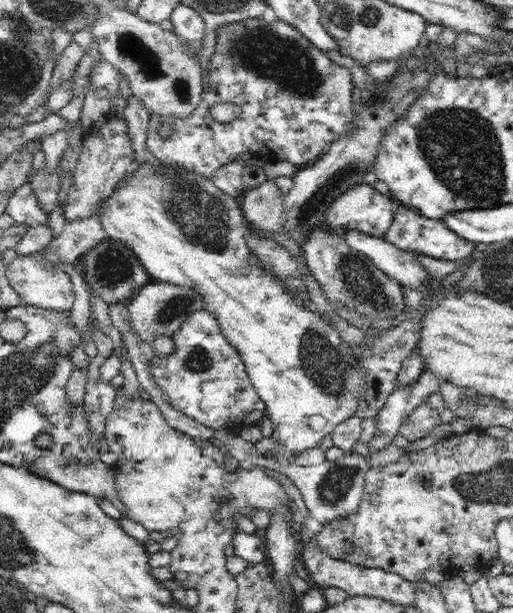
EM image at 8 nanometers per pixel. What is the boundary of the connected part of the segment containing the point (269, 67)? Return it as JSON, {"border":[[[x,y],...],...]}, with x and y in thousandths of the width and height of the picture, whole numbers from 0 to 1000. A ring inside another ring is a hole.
{"border":[[[487,28],[481,34],[472,31],[468,34],[452,34],[452,38],[437,38],[435,41],[429,41],[429,46],[423,49],[419,57],[423,60],[419,75],[419,78],[423,78],[423,85],[415,93],[409,93],[405,109],[402,109],[402,119],[398,119],[398,122],[402,122],[402,135],[398,135],[398,139],[407,137],[407,140],[394,145],[394,163],[388,175],[374,186],[339,197],[341,206],[347,207],[347,214],[326,228],[318,228],[306,217],[310,204],[304,207],[285,207],[283,237],[306,256],[308,263],[318,268],[351,268],[357,269],[363,277],[380,277],[382,281],[394,282],[398,287],[409,290],[417,289],[417,282],[421,282],[433,269],[441,269],[441,266],[448,266],[450,263],[464,259],[460,256],[468,256],[472,250],[491,253],[491,256],[509,259],[509,263],[517,263],[517,266],[563,263],[587,274],[620,263],[632,250],[639,248],[647,238],[657,235],[661,227],[674,222],[682,222],[682,225],[686,225],[696,219],[704,204],[696,201],[698,192],[694,192],[694,181],[690,179],[690,121],[686,121],[686,114],[673,108],[663,108],[663,104],[651,101],[651,98],[643,95],[639,86],[616,78],[616,73],[608,72],[608,67],[600,65],[600,62],[581,49],[581,44],[561,38],[556,31],[546,31],[544,28],[538,34],[519,34],[519,31]],[[429,165],[452,166],[472,175],[472,191],[452,201],[417,201],[409,192],[405,181],[417,168]]]}

